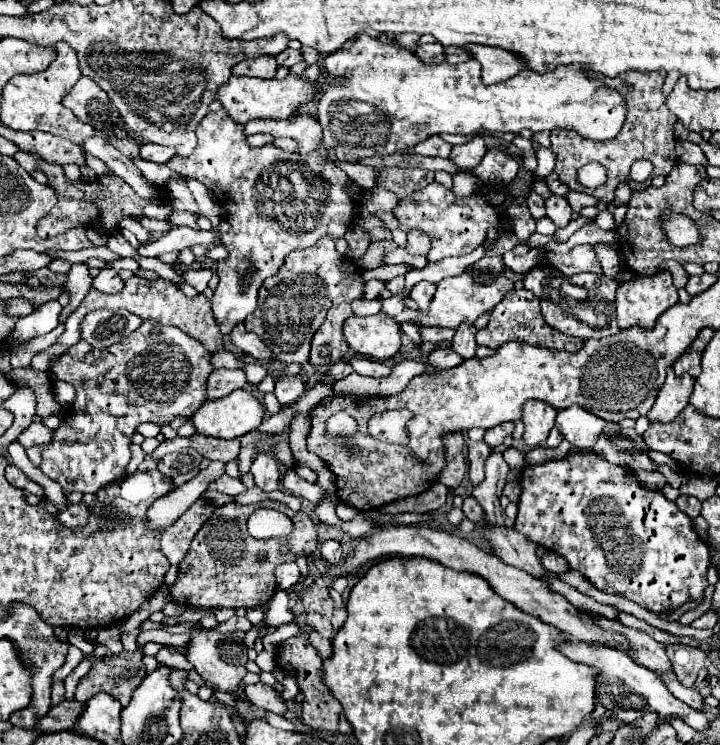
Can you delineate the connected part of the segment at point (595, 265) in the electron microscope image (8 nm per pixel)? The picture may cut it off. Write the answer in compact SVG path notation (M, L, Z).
M575 245L567 253L555 253L555 251L545 251L545 261L551 263L555 269L559 269L563 275L573 277L579 273L597 273L601 275L601 263L597 259L595 247L593 245Z

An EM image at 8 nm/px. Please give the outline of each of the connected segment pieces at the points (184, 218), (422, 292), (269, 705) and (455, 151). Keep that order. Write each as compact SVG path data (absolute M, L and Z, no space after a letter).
M167 203L167 205L169 205L169 217L167 217L169 223L173 223L173 225L189 225L193 229L199 229L196 222L197 214L189 213L189 211L177 211L171 203Z
M419 281L411 289L411 299L421 307L421 311L427 311L427 303L431 301L431 295L435 295L435 283L429 281Z
M247 685L245 695L255 707L261 707L265 711L271 711L277 715L285 715L287 711L281 695L275 693L275 689L269 685Z
M477 135L473 137L469 143L463 143L463 145L455 145L451 149L451 155L449 159L459 165L459 169L465 169L465 171L471 171L475 165L479 165L479 161L483 159L485 155L485 143L483 143L483 137Z

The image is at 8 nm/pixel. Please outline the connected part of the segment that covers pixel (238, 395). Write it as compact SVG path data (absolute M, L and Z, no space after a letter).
M243 389L231 391L221 399L207 399L191 417L191 423L197 433L219 437L219 439L237 439L261 425L265 409L259 399Z

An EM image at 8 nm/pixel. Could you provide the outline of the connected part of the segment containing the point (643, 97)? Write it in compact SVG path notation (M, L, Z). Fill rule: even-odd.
M589 71L589 79L599 79L603 81L607 87L621 91L623 83L631 83L633 91L625 93L625 105L627 105L627 119L623 123L621 133L615 139L609 141L591 141L581 137L577 131L571 129L553 129L551 131L551 149L557 155L557 175L563 183L567 183L573 191L589 191L591 195L599 197L603 203L609 203L613 199L613 191L619 183L628 183L633 191L646 189L651 185L652 178L643 183L635 183L629 180L629 167L633 165L633 161L637 159L649 159L653 163L653 177L667 176L669 171L673 169L673 165L677 163L677 155L675 155L675 135L673 135L673 125L677 123L677 117L667 109L665 105L665 95L661 91L663 87L663 79L665 79L665 71L653 71L653 73L639 73L639 71L627 71L625 75L619 75L615 79L599 75ZM587 161L597 161L607 169L607 181L597 187L597 189L589 189L585 185L579 183L577 179L577 171L587 163Z

